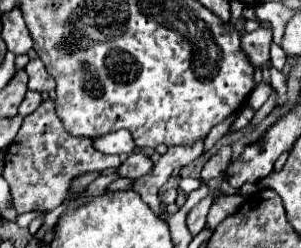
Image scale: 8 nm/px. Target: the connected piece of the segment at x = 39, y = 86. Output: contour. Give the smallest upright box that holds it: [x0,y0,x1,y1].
[26,59,54,93]

